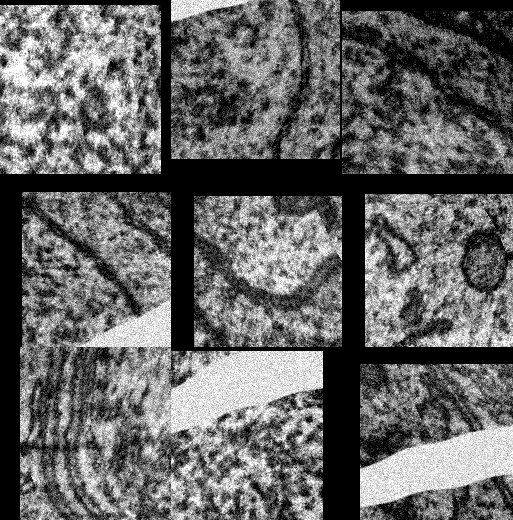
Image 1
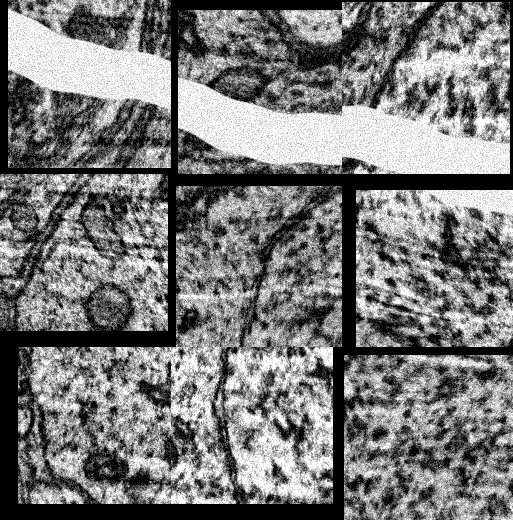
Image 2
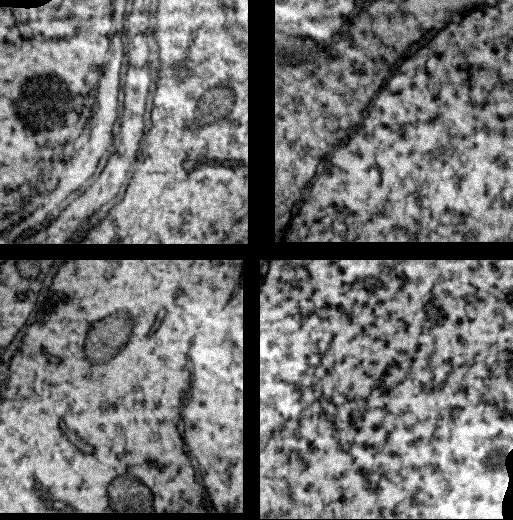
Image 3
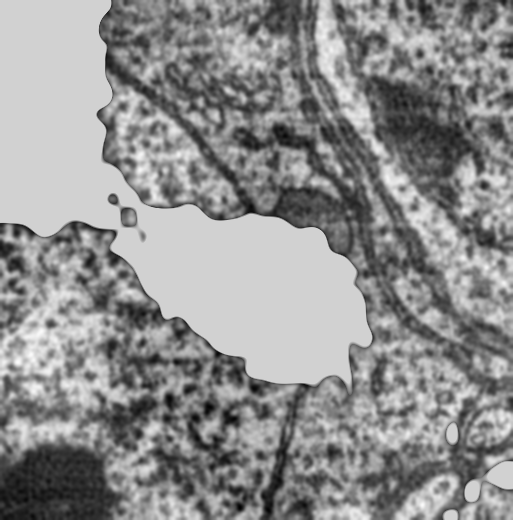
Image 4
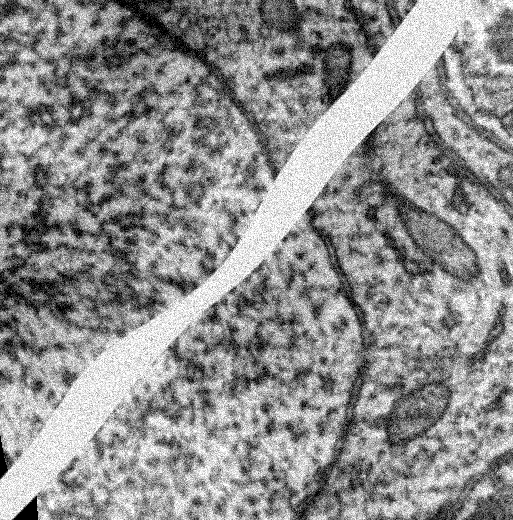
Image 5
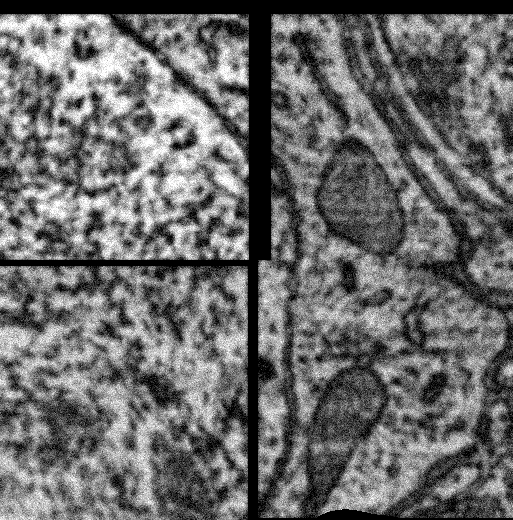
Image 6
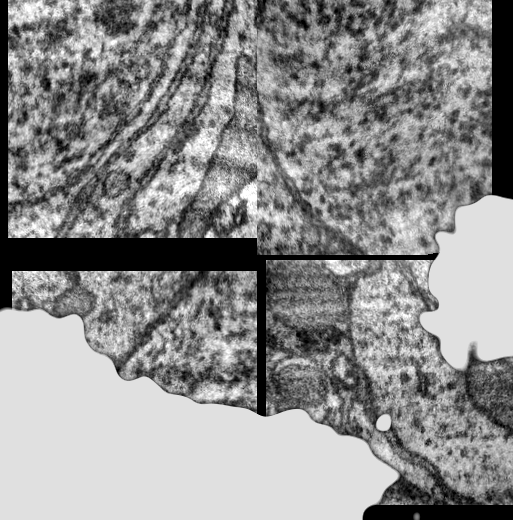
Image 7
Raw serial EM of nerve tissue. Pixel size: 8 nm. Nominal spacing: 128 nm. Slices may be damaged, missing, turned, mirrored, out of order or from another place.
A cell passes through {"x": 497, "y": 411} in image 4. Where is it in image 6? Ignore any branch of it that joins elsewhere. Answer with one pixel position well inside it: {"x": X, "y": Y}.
{"x": 507, "y": 375}

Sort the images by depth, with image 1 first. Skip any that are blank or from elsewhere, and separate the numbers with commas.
1, 2, 3, 5, 7, 6, 4

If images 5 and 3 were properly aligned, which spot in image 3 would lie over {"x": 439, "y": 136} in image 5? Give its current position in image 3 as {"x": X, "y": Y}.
{"x": 110, "y": 214}

